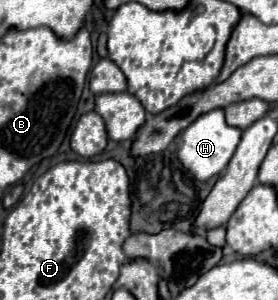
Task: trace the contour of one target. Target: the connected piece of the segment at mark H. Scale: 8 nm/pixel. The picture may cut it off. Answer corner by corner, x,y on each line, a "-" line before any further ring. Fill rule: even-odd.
215,108
215,110
207,112
207,114
201,114
195,122
191,122
181,132
177,158
181,160
181,164
193,176
197,176
197,180
209,180
211,176
217,176
217,174
221,174
227,168
227,164
229,164
229,160
231,160
231,156
233,156
239,140
241,140
241,134
243,132
239,128
229,126
225,122
223,110
221,108

